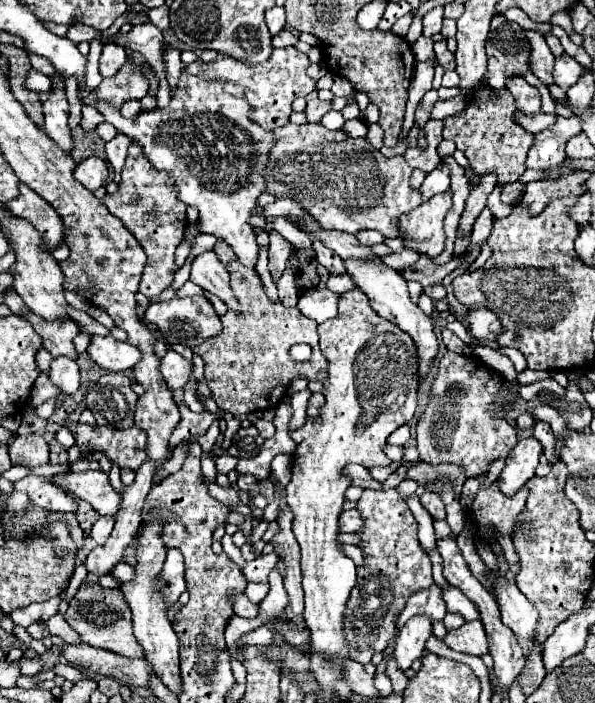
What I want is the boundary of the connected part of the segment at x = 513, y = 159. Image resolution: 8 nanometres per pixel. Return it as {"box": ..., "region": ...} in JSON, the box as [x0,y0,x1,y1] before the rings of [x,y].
{"box":[443,79,533,185],"region":[[[481,79],[479,85],[471,89],[471,97],[463,111],[443,119],[443,139],[449,139],[457,145],[459,151],[469,159],[471,169],[483,177],[485,173],[497,173],[497,183],[507,185],[519,181],[525,167],[525,157],[533,145],[533,133],[525,131],[519,123],[515,123],[515,115],[519,113],[513,95],[503,91],[497,95],[493,87],[489,87],[487,79]]]}

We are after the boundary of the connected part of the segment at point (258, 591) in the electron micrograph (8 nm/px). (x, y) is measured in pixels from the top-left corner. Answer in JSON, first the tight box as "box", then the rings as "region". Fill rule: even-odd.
{"box":[245,583,270,603],"region":[[[248,583],[245,589],[245,595],[249,597],[249,601],[259,603],[265,599],[265,595],[269,593],[270,586],[268,583]]]}

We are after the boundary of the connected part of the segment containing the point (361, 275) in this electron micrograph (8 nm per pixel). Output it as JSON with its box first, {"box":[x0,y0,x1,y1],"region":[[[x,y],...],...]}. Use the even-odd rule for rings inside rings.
{"box":[345,261,439,377],"region":[[[345,261],[345,267],[347,267],[349,275],[353,275],[355,283],[359,285],[359,289],[365,291],[365,295],[369,297],[371,307],[381,317],[385,317],[391,323],[399,325],[403,331],[407,331],[413,337],[413,341],[417,345],[417,351],[419,351],[419,375],[425,377],[427,375],[427,369],[429,369],[429,365],[433,361],[433,357],[437,355],[439,343],[437,343],[437,337],[433,333],[431,319],[411,301],[409,291],[407,291],[407,283],[401,277],[401,273],[395,271],[395,269],[389,269],[381,261]]]}

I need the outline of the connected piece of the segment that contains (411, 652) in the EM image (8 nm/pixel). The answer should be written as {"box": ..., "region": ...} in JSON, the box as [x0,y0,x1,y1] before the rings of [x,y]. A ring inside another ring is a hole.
{"box":[393,615,433,671],"region":[[[423,615],[411,617],[403,625],[403,629],[399,631],[399,637],[395,641],[395,653],[393,653],[401,671],[407,671],[415,659],[421,659],[425,641],[431,633],[433,633],[433,625]]]}

